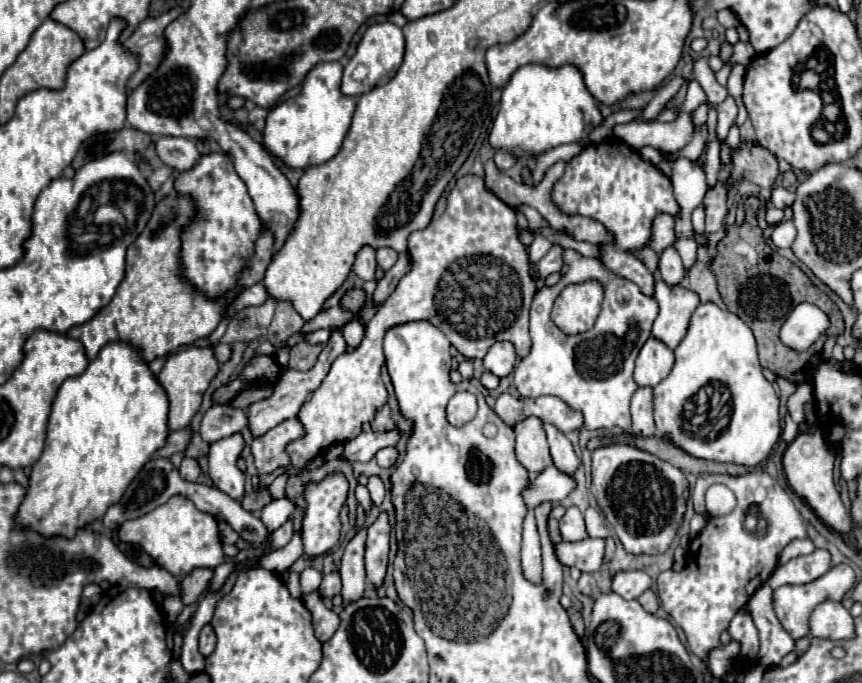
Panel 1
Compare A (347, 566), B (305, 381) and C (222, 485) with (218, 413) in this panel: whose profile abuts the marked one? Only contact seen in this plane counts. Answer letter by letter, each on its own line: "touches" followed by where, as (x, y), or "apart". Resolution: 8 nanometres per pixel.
A: apart
B: touches (245, 418)
C: touches (224, 438)

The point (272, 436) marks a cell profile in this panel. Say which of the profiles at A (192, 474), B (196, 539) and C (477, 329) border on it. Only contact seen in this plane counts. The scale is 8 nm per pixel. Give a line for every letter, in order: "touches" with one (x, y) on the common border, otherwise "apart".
A: apart
B: apart
C: touches (295, 440)

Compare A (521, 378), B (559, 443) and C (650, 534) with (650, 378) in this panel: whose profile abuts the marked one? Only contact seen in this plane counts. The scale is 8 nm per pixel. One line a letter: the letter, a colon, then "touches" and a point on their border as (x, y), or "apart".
A: touches (634, 363)
B: apart
C: apart

